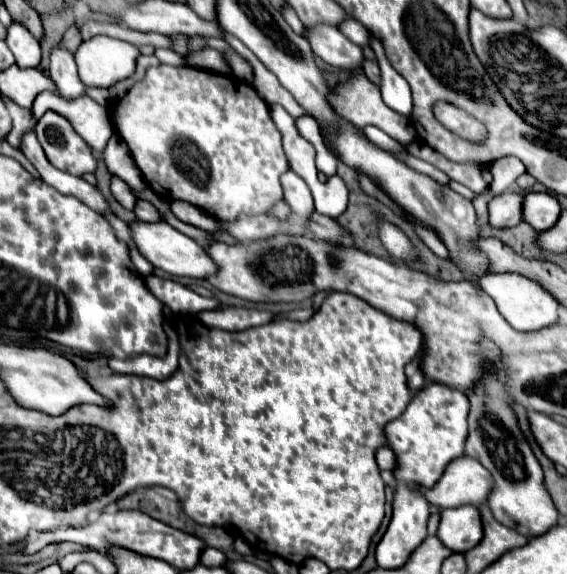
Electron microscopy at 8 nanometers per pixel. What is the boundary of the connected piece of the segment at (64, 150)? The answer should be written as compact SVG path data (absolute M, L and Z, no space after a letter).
M47 112L35 124L35 134L49 156L49 162L73 176L83 176L87 172L95 172L97 164L91 154L91 148L77 136L73 126L59 114Z

